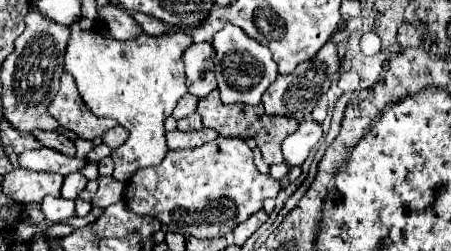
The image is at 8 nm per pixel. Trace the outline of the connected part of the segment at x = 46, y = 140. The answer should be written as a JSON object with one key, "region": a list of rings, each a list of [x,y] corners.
{"region":[[[34,129],[32,135],[34,135],[44,147],[56,149],[56,151],[60,151],[60,153],[64,153],[64,155],[72,155],[72,157],[74,157],[74,153],[76,153],[74,143],[72,143],[68,137],[60,135],[58,131],[42,131],[42,129]]]}

